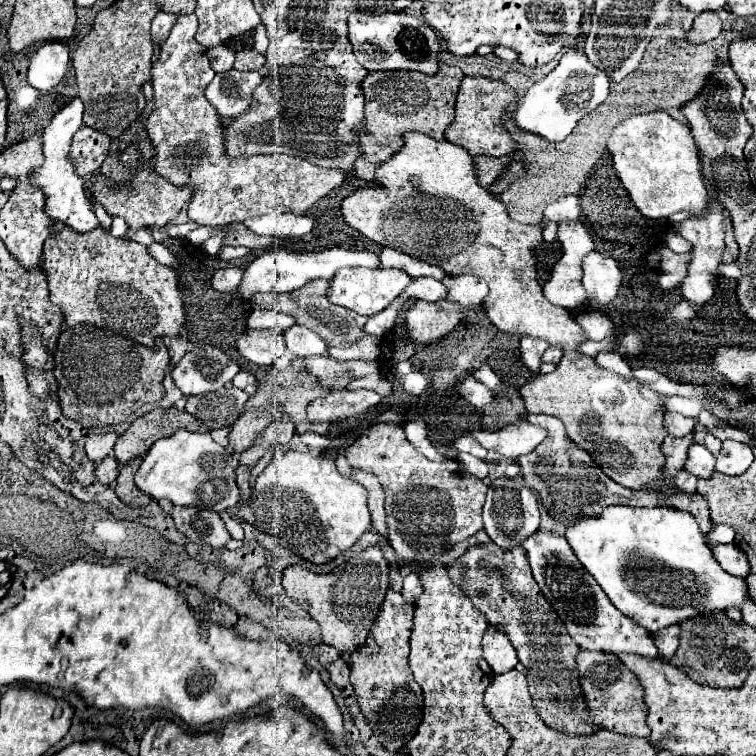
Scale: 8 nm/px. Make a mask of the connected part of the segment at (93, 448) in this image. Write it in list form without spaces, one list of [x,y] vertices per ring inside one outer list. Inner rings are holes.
[[[105,432],[105,434],[95,434],[85,442],[85,452],[87,458],[93,462],[101,462],[105,456],[109,456],[113,452],[117,434],[115,432]]]

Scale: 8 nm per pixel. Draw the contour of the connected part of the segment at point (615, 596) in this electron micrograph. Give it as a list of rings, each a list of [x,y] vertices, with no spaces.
[[[609,506],[599,518],[583,518],[571,526],[565,534],[577,560],[597,580],[609,600],[633,622],[657,632],[671,624],[681,624],[695,616],[707,616],[713,612],[725,612],[729,608],[741,610],[749,598],[747,582],[739,576],[725,572],[711,556],[705,536],[699,530],[697,520],[683,510],[675,508],[631,508]]]

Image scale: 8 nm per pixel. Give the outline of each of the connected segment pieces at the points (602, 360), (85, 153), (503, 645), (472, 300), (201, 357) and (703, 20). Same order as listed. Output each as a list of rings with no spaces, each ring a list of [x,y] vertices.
[[[605,352],[605,354],[599,354],[595,360],[597,360],[599,366],[603,366],[603,368],[607,368],[607,370],[613,370],[613,372],[625,376],[627,380],[633,378],[631,368],[627,366],[627,362],[625,362],[617,352]]]
[[[81,126],[71,142],[69,160],[77,170],[77,176],[89,178],[93,172],[97,172],[107,158],[111,138],[103,132],[97,132],[89,126]]]
[[[487,628],[481,646],[483,646],[483,658],[487,660],[487,664],[491,666],[491,670],[495,674],[509,672],[519,662],[517,652],[511,646],[511,642],[505,638],[503,632],[499,632],[495,628]]]
[[[471,274],[447,276],[443,284],[449,290],[447,298],[453,302],[459,302],[459,304],[477,304],[477,302],[481,304],[489,292],[487,282],[477,276],[471,276]]]
[[[201,346],[187,352],[173,368],[171,376],[175,386],[185,396],[203,396],[221,386],[231,384],[239,366],[215,346]]]
[[[701,12],[695,18],[695,24],[691,26],[691,30],[685,32],[685,36],[691,44],[701,44],[701,42],[717,38],[721,34],[721,30],[723,30],[723,24],[713,12]]]

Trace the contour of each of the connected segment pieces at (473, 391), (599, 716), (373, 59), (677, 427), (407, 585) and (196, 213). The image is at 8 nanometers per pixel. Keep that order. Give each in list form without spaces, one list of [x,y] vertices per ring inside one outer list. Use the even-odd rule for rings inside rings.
[[[465,378],[459,386],[457,386],[459,394],[477,410],[483,410],[487,404],[495,402],[495,394],[483,386],[481,382],[477,382],[475,378]]]
[[[581,650],[577,654],[577,670],[579,670],[583,698],[585,698],[587,710],[593,718],[589,722],[597,730],[611,730],[611,732],[631,734],[631,736],[641,736],[641,738],[649,736],[649,728],[645,724],[647,708],[643,702],[643,692],[641,692],[639,680],[629,668],[625,668],[625,664],[617,656]]]
[[[381,14],[381,16],[349,16],[349,40],[353,52],[363,68],[369,72],[387,72],[387,70],[419,70],[427,76],[435,76],[441,64],[441,44],[431,26],[423,20],[417,20],[409,14]]]
[[[665,412],[663,426],[665,426],[667,434],[679,438],[679,436],[689,434],[695,428],[695,418],[687,418],[687,416],[681,416],[677,412]]]
[[[409,572],[405,578],[403,578],[403,588],[401,588],[401,596],[407,604],[413,604],[413,600],[421,594],[421,584],[417,582],[417,574],[415,572]]]
[[[197,14],[179,16],[169,38],[161,46],[159,58],[153,64],[153,112],[147,120],[149,140],[155,146],[155,172],[169,180],[173,186],[187,186],[191,190],[189,202],[189,218],[197,224],[223,226],[229,222],[239,222],[245,218],[253,218],[269,212],[293,212],[305,214],[319,198],[327,196],[333,188],[343,182],[343,174],[337,170],[315,166],[303,158],[285,156],[285,154],[255,154],[233,158],[225,148],[225,126],[217,110],[207,102],[205,90],[215,78],[213,68],[209,66],[209,58],[201,44],[195,40],[197,32]]]

